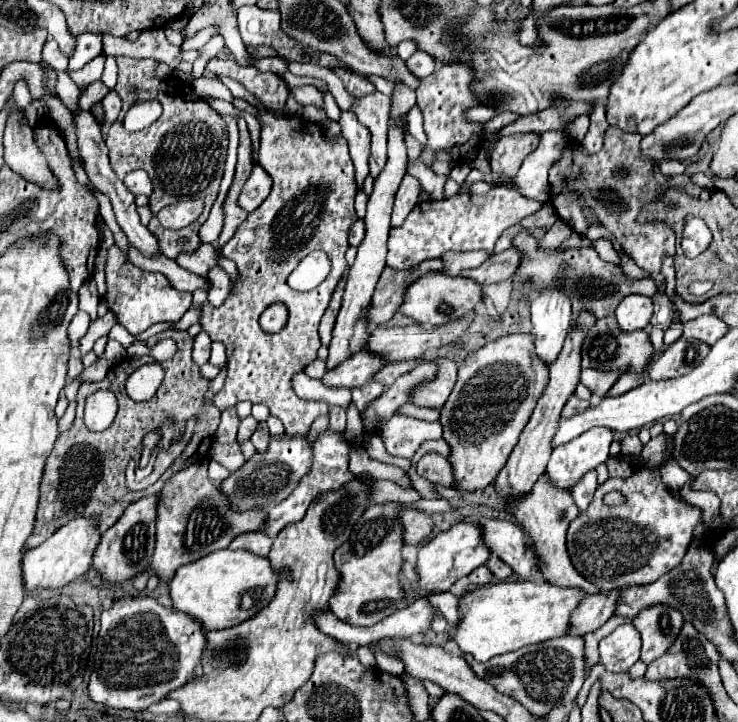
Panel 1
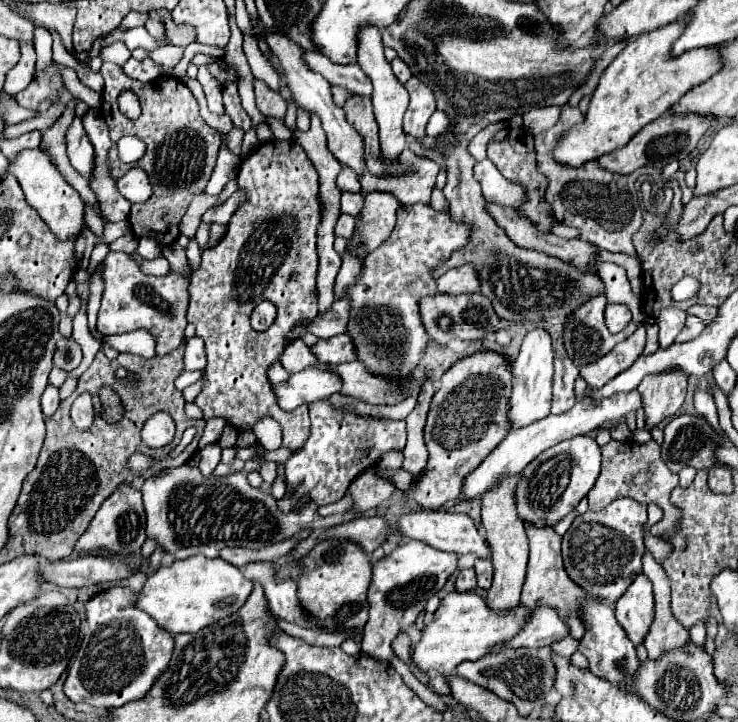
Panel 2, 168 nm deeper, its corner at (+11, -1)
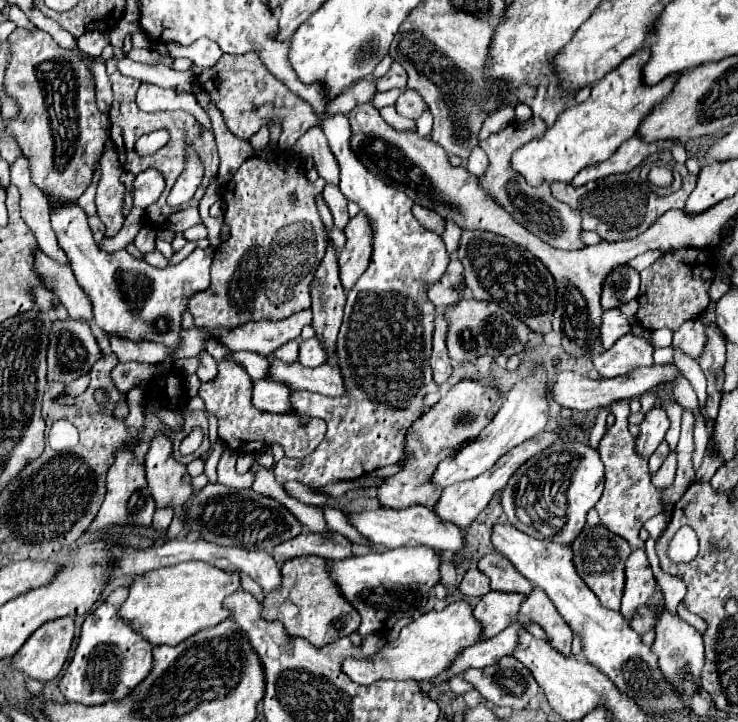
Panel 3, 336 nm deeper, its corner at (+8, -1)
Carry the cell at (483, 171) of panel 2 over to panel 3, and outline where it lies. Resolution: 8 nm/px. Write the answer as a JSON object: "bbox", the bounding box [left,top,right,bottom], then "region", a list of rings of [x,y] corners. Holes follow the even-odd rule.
{"bbox":[466,148,488,176],"region":[[[474,148],[472,154],[470,154],[470,160],[466,164],[466,168],[474,174],[474,176],[484,176],[486,174],[486,168],[488,168],[488,156],[484,154],[482,148]]]}

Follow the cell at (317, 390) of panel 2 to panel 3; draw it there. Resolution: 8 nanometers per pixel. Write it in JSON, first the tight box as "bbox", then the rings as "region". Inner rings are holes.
{"bbox":[252,380,294,414],"region":[[[272,380],[254,382],[252,402],[258,410],[284,414],[284,412],[288,412],[288,398],[292,398],[292,394],[294,394],[294,390],[288,390],[288,386],[284,386],[280,382],[272,382]]]}

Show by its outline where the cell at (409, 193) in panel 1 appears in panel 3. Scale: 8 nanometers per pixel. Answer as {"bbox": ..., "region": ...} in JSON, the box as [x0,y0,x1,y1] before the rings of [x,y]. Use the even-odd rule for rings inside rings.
{"bbox":[338,212,372,290],"region":[[[358,212],[348,222],[344,234],[346,234],[346,246],[338,254],[338,264],[340,264],[342,286],[350,290],[352,284],[368,268],[372,254],[372,226],[368,226],[368,218],[364,218],[364,214]]]}

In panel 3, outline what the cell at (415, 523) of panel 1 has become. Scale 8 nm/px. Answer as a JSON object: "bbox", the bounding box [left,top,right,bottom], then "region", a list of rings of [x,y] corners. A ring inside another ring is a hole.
{"bbox":[272,532,354,564],"region":[[[308,532],[308,534],[300,534],[288,542],[282,542],[280,546],[276,546],[272,550],[272,556],[276,558],[278,564],[282,564],[288,558],[294,556],[320,556],[326,560],[342,560],[342,558],[350,558],[354,556],[352,552],[352,542],[340,534],[340,532]]]}

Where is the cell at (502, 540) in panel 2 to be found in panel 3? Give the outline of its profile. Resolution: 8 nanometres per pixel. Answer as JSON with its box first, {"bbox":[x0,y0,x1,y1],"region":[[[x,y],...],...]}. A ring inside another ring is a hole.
{"bbox":[474,592,524,638],"region":[[[492,592],[482,596],[474,608],[474,616],[484,626],[484,638],[492,638],[508,628],[516,618],[524,596],[516,592]]]}

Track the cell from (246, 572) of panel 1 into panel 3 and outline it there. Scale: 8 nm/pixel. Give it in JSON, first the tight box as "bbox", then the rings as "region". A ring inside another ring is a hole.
{"bbox":[120,562,240,646],"region":[[[186,562],[178,566],[158,568],[134,578],[130,594],[120,608],[120,616],[134,622],[134,628],[154,646],[176,646],[192,634],[216,626],[230,614],[224,610],[224,598],[240,588],[240,574],[220,570],[208,562]]]}

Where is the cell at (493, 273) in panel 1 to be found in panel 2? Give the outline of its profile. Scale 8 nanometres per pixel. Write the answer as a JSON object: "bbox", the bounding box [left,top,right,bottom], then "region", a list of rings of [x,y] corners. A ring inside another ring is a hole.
{"bbox":[437,264,479,294],"region":[[[465,264],[453,270],[447,270],[439,280],[437,288],[441,294],[475,294],[479,292],[479,282],[477,282],[477,272]]]}

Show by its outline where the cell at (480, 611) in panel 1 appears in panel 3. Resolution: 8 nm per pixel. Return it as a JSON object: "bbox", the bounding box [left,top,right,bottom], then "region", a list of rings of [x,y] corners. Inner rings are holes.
{"bbox":[342,600,482,684],"region":[[[458,600],[448,604],[442,610],[430,610],[422,614],[418,620],[412,620],[408,626],[402,628],[400,636],[386,644],[372,660],[354,660],[348,658],[342,662],[342,672],[348,674],[358,684],[372,684],[380,678],[390,680],[432,680],[436,674],[442,674],[452,666],[456,660],[456,654],[460,650],[476,644],[482,640],[482,626],[480,620],[472,614],[472,604],[466,600]]]}

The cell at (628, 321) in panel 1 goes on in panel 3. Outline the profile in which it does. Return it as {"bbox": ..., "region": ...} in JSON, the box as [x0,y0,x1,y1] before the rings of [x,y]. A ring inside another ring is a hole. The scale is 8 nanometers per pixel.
{"bbox":[602,308,630,348],"region":[[[612,308],[612,310],[606,310],[602,314],[602,344],[604,348],[610,348],[620,336],[628,334],[630,332],[630,322],[628,318],[620,312],[620,308]]]}

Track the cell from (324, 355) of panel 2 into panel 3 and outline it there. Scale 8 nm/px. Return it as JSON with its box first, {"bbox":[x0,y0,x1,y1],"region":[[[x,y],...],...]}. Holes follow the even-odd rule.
{"bbox":[298,338,330,366],"region":[[[310,338],[306,342],[300,342],[300,358],[298,362],[302,366],[320,366],[330,360],[330,352],[324,344],[320,344],[318,338]]]}

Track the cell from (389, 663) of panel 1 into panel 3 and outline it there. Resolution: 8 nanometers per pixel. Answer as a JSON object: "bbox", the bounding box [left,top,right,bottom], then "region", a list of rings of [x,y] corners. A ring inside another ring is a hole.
{"bbox":[332,546,440,636],"region":[[[402,546],[384,552],[368,552],[332,562],[332,580],[340,586],[344,598],[360,610],[360,636],[386,634],[396,620],[422,612],[430,590],[440,582],[440,554],[428,546]]]}

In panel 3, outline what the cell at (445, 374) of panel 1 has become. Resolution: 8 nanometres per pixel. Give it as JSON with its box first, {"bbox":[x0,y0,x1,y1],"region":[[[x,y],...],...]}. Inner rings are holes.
{"bbox":[268,356,348,398],"region":[[[274,356],[268,358],[272,362],[270,366],[270,380],[276,382],[286,382],[294,390],[308,390],[308,392],[318,392],[324,396],[340,398],[348,394],[348,388],[344,386],[344,376],[340,374],[340,366],[332,364],[322,364],[316,368],[306,368],[296,364],[286,364],[276,360]]]}

